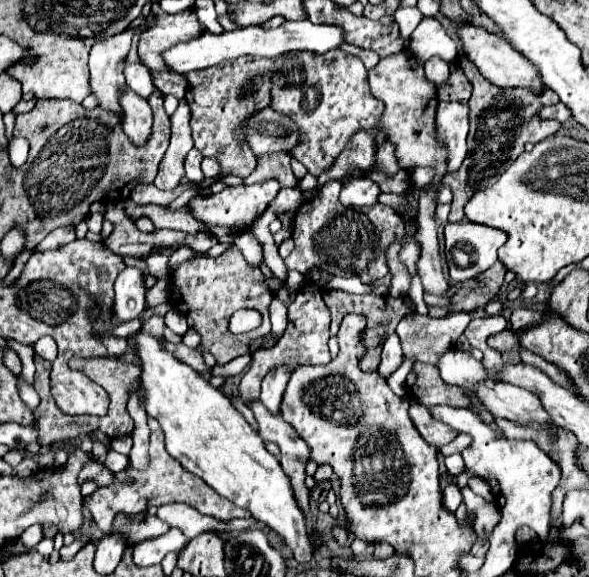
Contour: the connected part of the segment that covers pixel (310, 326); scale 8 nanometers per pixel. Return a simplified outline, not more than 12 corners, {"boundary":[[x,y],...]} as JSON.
{"boundary":[[318,287],[288,307],[288,327],[272,349],[258,349],[238,391],[260,395],[278,365],[330,363],[330,311]]}

